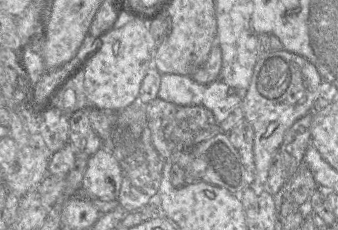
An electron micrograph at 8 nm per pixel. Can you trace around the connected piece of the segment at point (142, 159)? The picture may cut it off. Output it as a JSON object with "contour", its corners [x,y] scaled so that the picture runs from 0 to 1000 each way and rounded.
{"contour":[[[260,461],[257,496],[287,587],[302,604],[311,643],[325,652],[352,704],[361,748],[358,817],[346,878],[376,922],[429,909],[464,861],[485,696],[456,643],[441,557],[417,587],[391,574],[355,570],[343,548],[340,483],[311,483]]]}

